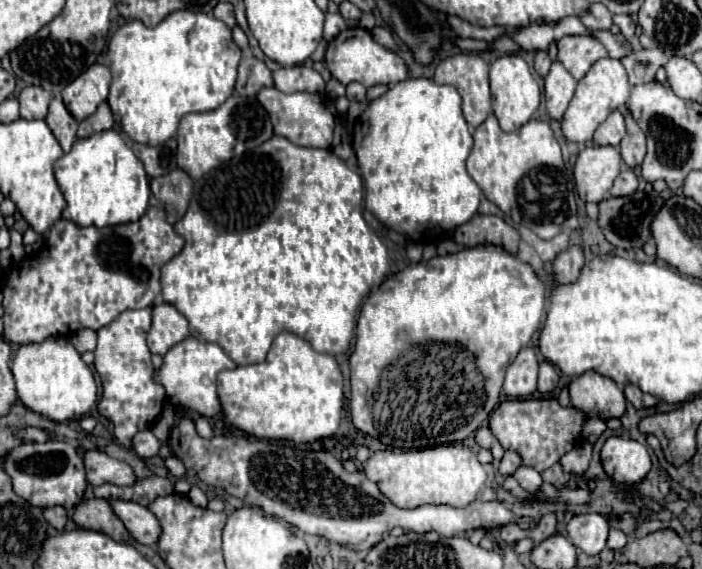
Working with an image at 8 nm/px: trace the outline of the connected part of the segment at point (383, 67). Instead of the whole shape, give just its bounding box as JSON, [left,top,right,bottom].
[325,26,409,86]

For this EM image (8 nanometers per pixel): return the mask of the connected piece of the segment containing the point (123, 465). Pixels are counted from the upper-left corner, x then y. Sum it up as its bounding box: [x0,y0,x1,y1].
[85,450,137,486]

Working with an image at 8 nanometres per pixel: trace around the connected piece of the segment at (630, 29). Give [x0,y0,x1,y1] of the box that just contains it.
[613,14,635,40]

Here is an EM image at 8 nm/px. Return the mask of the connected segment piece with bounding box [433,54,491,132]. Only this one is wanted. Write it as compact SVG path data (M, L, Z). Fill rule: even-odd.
M449 56L439 62L433 74L435 84L451 84L463 98L463 114L471 132L491 114L489 64L479 56Z

